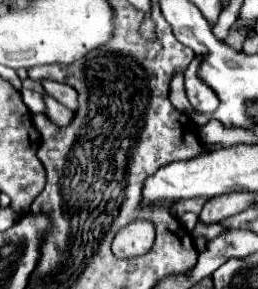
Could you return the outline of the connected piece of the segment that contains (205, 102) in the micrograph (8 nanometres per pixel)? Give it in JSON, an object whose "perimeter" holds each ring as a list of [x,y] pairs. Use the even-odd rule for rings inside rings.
{"perimeter":[[[194,60],[188,68],[186,68],[186,72],[184,72],[184,76],[186,76],[186,96],[188,96],[188,100],[190,100],[190,104],[192,104],[192,108],[196,110],[196,112],[200,112],[200,114],[210,114],[210,112],[214,112],[216,108],[218,108],[218,98],[216,98],[216,94],[214,94],[214,90],[210,88],[210,86],[206,86],[200,78],[198,78],[198,60]]]}

